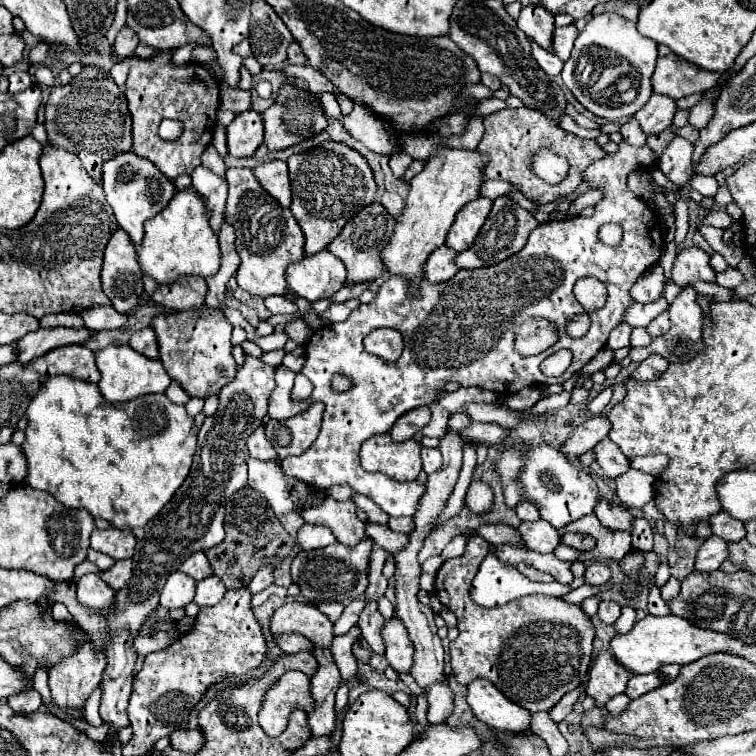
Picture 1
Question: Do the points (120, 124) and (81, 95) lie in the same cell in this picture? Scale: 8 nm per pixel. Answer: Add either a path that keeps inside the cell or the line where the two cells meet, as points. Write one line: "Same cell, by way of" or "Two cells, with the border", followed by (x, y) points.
Same cell, by way of (100, 112)

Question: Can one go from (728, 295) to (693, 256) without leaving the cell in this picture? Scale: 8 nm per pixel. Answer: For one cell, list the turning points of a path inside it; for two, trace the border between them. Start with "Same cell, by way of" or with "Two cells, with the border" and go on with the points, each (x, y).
Two cells, with the border (692, 285), (697, 281), (716, 282)

